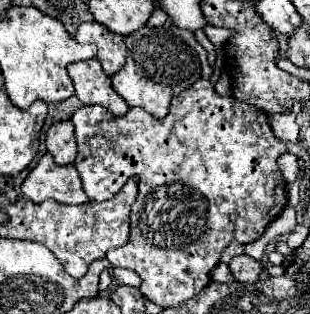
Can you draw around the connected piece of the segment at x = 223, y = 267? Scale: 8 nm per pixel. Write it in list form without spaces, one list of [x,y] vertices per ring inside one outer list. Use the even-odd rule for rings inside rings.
[[[218,263],[218,265],[212,269],[210,279],[216,281],[216,283],[230,283],[230,281],[234,281],[234,275],[232,275],[232,271],[230,271],[230,267],[228,267],[226,263]]]

